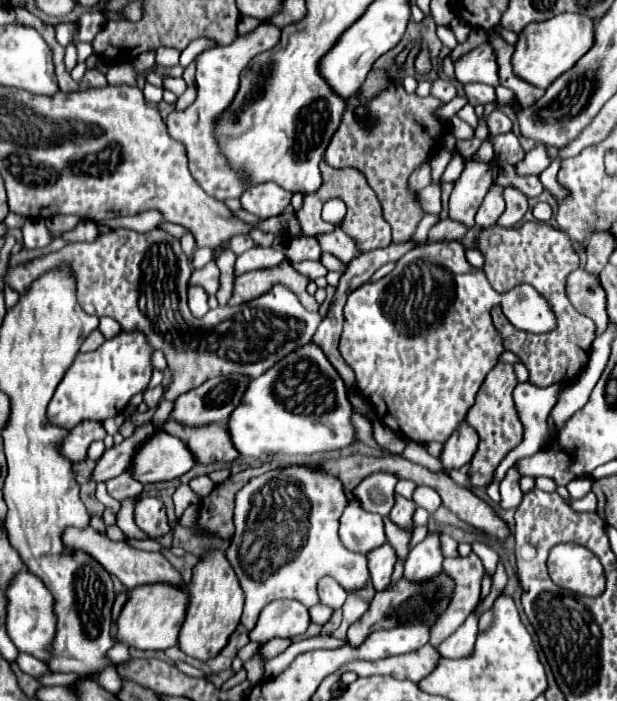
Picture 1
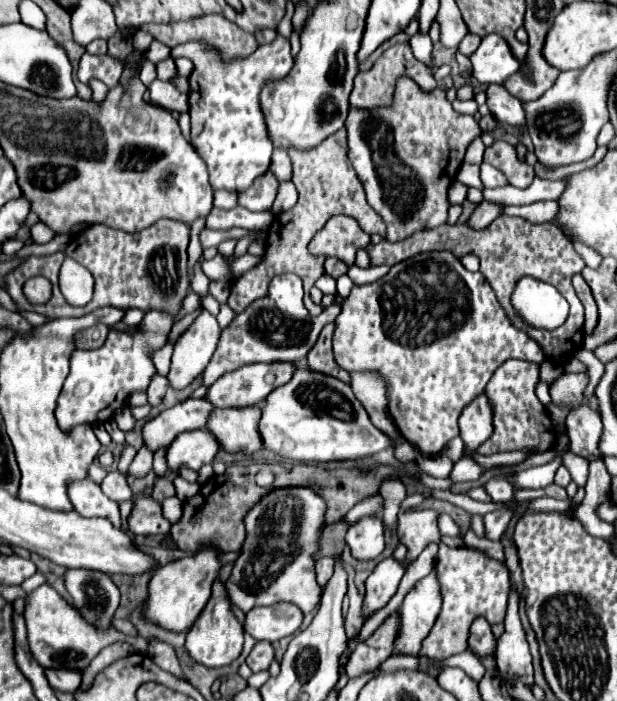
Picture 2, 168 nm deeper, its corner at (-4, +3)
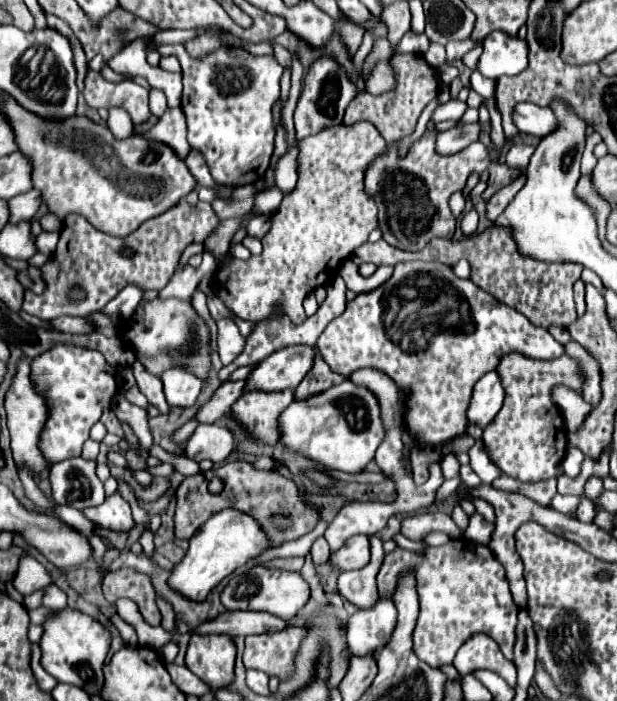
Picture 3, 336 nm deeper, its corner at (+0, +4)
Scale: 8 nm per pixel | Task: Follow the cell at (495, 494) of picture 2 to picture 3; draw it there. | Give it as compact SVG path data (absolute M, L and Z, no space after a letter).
M460 467L460 479L468 485L468 487L478 487L480 485L480 479L478 475L472 471L472 467Z

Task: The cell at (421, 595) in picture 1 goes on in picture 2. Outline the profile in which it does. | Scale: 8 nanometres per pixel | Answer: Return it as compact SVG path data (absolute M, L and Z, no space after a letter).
M400 612L390 614L376 630L372 636L368 636L366 640L358 642L358 646L354 648L354 652L348 658L346 664L346 674L358 676L362 672L368 670L376 670L380 666L380 662L384 662L390 654L392 654L392 640L400 628Z

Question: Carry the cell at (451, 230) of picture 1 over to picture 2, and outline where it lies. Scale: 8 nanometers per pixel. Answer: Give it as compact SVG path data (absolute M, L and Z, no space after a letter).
M480 202L476 206L476 210L472 212L472 216L468 218L468 226L476 228L476 230L482 230L486 228L492 220L496 220L500 216L500 206L498 204L492 204L492 202Z

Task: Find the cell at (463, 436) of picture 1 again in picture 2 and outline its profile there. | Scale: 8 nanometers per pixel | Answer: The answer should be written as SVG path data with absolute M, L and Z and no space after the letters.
M480 394L472 404L468 404L460 418L460 438L464 442L466 452L476 452L476 448L490 438L492 434L492 408L488 404L488 398Z

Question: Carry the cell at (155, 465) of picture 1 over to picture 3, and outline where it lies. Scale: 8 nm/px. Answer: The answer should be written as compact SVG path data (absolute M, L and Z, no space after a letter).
M222 423L198 425L196 433L186 441L186 455L194 461L210 459L222 463L230 453L236 451L236 439Z

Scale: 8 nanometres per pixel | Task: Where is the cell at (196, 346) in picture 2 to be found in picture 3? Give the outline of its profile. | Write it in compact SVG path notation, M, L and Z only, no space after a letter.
M168 371L168 375L162 375L162 383L164 383L164 395L170 407L196 405L202 383L200 379L192 379L188 371Z

